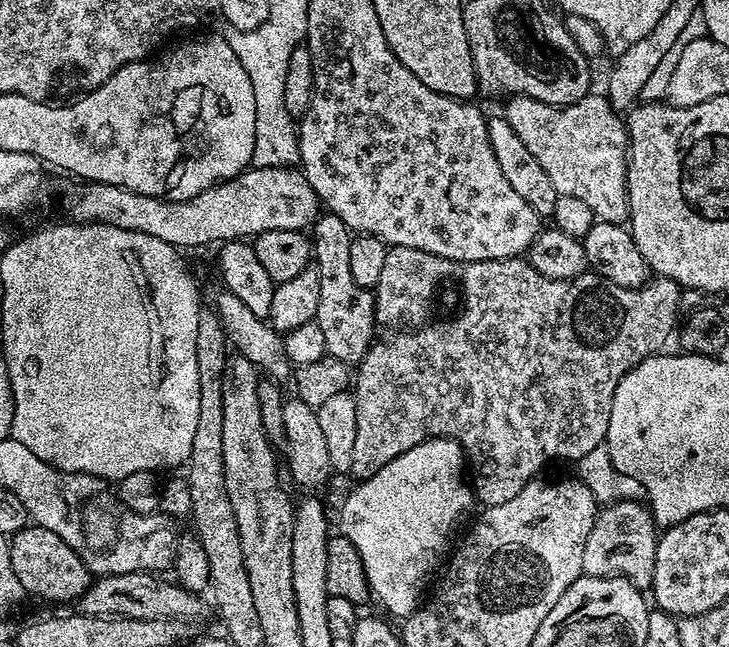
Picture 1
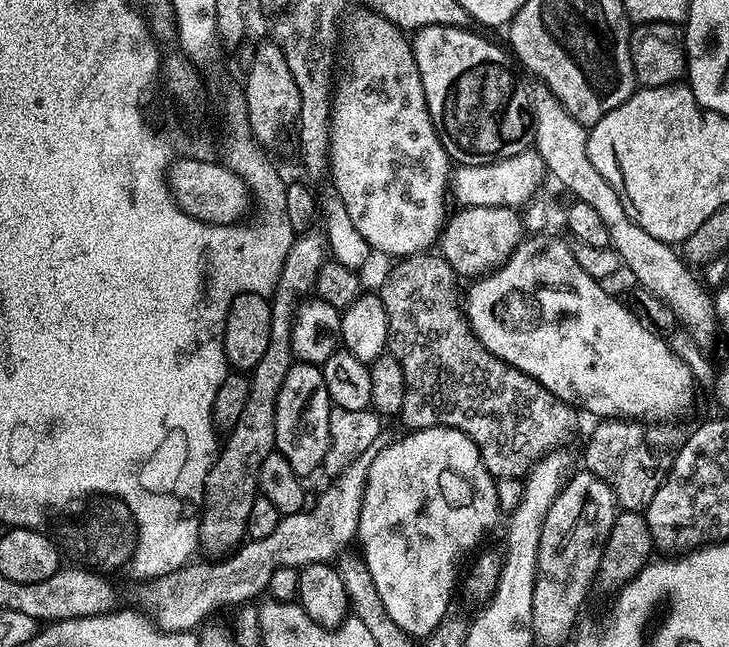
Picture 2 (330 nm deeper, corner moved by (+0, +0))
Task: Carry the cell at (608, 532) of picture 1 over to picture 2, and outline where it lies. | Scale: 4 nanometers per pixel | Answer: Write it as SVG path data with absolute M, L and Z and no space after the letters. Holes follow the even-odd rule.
M636 418L601 419L597 423L600 425L593 430L592 437L584 448L583 467L612 487L617 505L625 512L644 512L647 509L654 494L658 494L658 486L662 486L662 482L668 476L682 443L682 432L678 429L652 423L656 422L641 422Z

